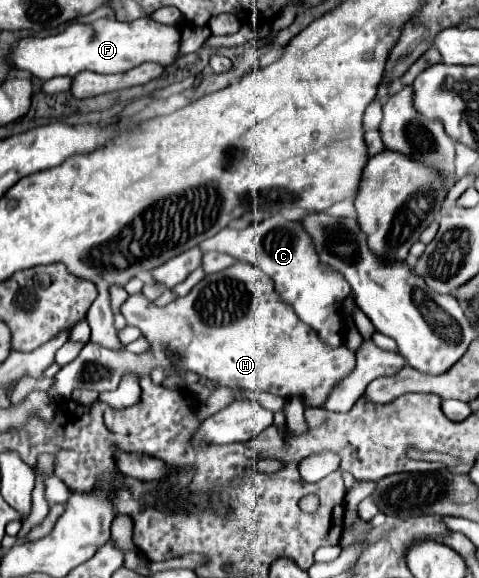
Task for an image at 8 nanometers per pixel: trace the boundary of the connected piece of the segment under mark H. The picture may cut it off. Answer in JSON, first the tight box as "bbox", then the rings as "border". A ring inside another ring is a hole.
{"bbox":[49,262,355,406],"border":[[[237,262],[229,266],[227,270],[207,274],[187,296],[177,298],[175,302],[167,306],[155,306],[145,300],[143,294],[131,294],[121,304],[123,316],[141,316],[141,332],[145,332],[149,340],[149,350],[143,354],[131,354],[129,350],[109,350],[95,342],[89,342],[83,346],[79,356],[65,364],[49,390],[49,398],[55,402],[65,402],[71,398],[71,392],[77,388],[89,388],[97,392],[115,390],[125,374],[135,374],[137,378],[151,376],[155,368],[161,368],[167,372],[167,378],[163,380],[163,386],[169,390],[185,390],[187,372],[195,372],[199,376],[205,376],[209,380],[215,380],[223,386],[231,388],[247,388],[253,392],[271,392],[281,398],[285,396],[305,396],[311,406],[321,406],[325,398],[329,396],[331,388],[353,370],[355,366],[355,354],[347,350],[345,346],[331,348],[327,346],[321,336],[305,322],[297,318],[293,308],[281,300],[281,296],[273,288],[273,280],[263,274],[259,268],[255,268],[249,262]],[[169,356],[175,356],[177,362],[173,362]]]}

